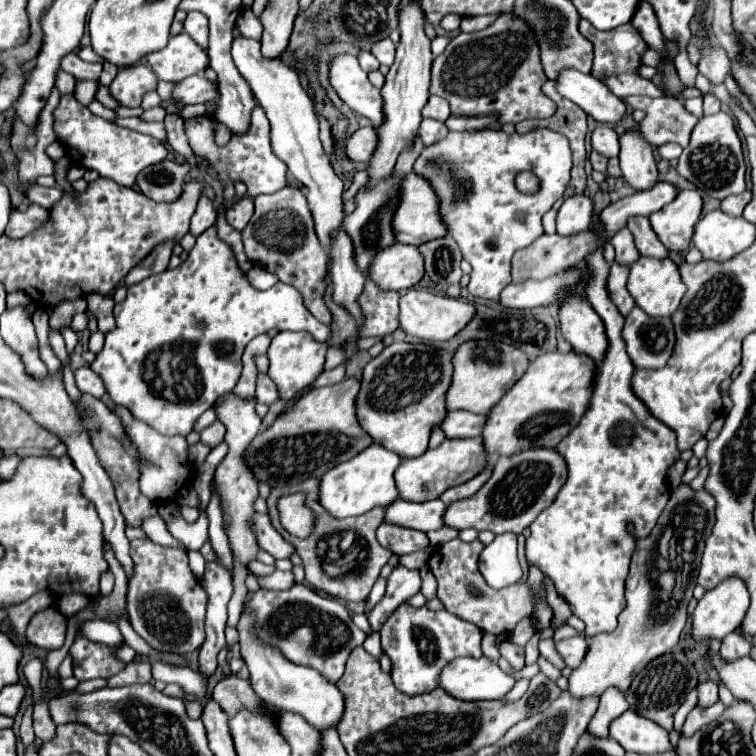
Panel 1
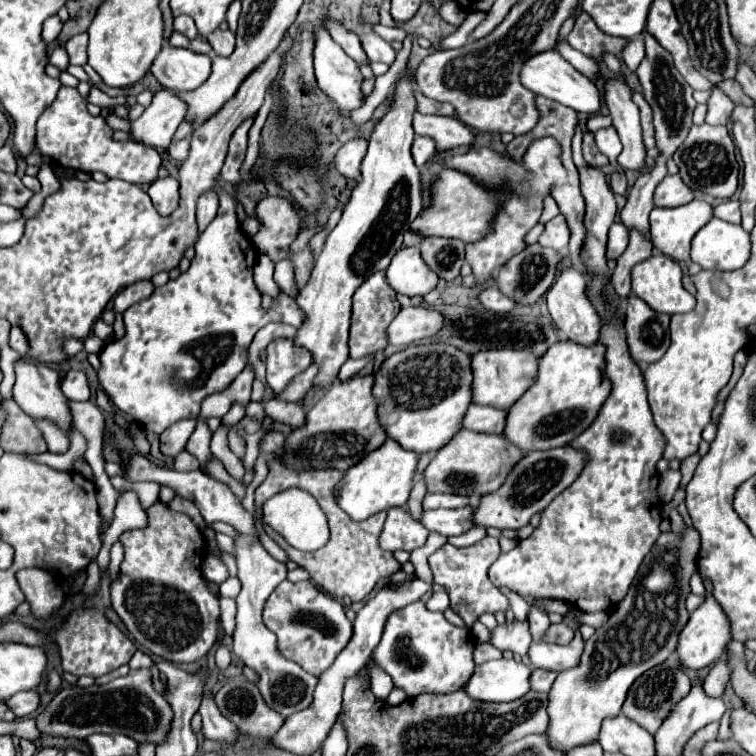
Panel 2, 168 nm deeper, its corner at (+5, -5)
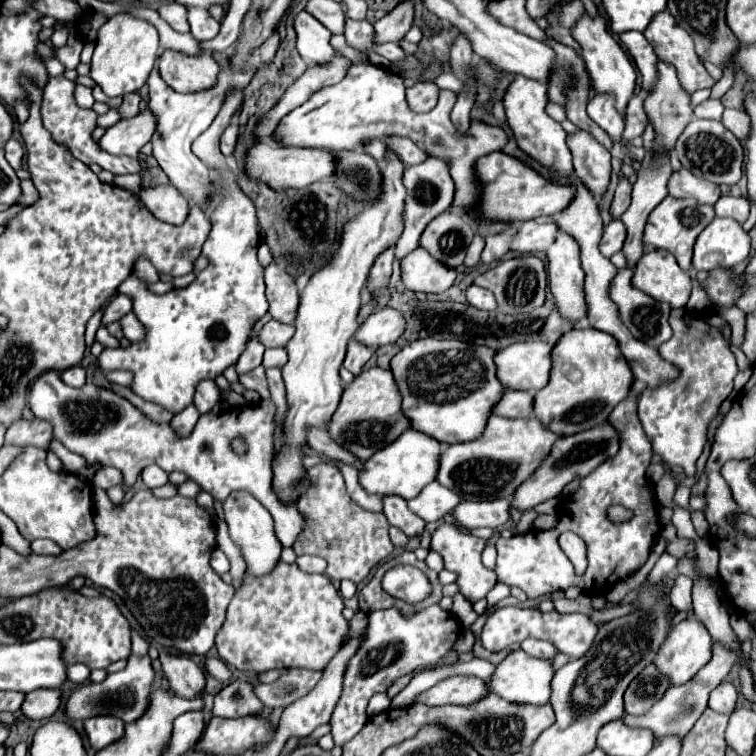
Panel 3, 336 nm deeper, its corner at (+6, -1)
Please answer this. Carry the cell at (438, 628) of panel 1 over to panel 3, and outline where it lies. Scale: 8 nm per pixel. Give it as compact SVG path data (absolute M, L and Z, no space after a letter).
M440 606L424 608L410 618L404 618L396 608L370 612L366 636L356 654L346 664L342 696L336 702L330 718L336 746L344 746L350 738L356 736L356 732L368 722L368 700L378 692L386 692L400 676L430 664L442 666L458 662L458 656L452 652L452 644L458 638L458 634L460 624L456 622L456 616L444 612Z

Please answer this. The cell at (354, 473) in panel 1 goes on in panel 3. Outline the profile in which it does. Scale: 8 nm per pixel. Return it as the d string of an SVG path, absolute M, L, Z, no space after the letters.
M410 428L398 440L394 440L394 444L386 446L384 450L378 450L368 462L364 462L364 470L360 472L360 484L370 494L380 494L380 496L398 494L406 500L416 498L426 484L436 480L440 454L442 454L442 442Z

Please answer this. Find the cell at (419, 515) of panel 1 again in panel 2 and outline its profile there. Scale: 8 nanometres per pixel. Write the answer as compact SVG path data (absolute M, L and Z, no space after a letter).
M471 506L457 510L423 510L419 522L429 532L439 532L443 536L459 536L469 528L473 528Z

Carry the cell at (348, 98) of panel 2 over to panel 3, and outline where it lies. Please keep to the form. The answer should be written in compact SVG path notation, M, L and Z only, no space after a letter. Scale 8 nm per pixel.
M302 10L294 16L294 30L298 36L298 42L296 42L298 52L308 66L324 64L326 60L330 60L334 56L336 50L330 46L332 32L326 26L322 26L306 10Z

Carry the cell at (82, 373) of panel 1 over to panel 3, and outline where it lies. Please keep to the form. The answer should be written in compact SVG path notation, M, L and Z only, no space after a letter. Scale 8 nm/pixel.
M72 366L72 368L64 370L64 372L60 372L60 376L62 376L64 384L70 384L74 388L78 388L78 386L82 386L86 382L86 370L82 366Z

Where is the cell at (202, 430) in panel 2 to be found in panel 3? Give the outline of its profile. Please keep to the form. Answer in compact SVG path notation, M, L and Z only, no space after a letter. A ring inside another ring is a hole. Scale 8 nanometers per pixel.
M44 372L38 380L34 380L34 384L30 384L30 408L36 418L52 424L52 434L58 442L86 460L86 466L80 472L74 472L74 476L82 481L92 481L96 473L93 466L99 462L103 467L118 468L126 486L132 486L146 466L158 464L162 468L170 468L170 472L178 470L188 474L188 478L220 502L224 502L234 490L254 494L272 514L276 536L282 546L292 546L298 532L302 532L302 514L296 512L296 504L284 506L272 494L272 452L276 426L276 406L272 400L234 406L232 410L224 410L220 414L206 412L198 418L188 436L178 436L170 424L152 422L132 402L112 390L100 388L94 382L72 388L60 380L58 372ZM238 436L244 438L248 446L248 452L242 456L234 454L230 448L230 442Z

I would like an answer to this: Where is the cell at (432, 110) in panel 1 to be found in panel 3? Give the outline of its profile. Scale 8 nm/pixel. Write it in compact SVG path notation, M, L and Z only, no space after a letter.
M416 82L406 88L406 102L412 112L430 112L438 100L438 86L434 82Z

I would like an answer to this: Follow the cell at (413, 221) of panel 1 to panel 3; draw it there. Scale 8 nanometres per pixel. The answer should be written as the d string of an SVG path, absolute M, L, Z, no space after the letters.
M492 152L480 158L476 162L476 174L482 182L482 200L474 214L486 220L504 220L520 224L538 216L554 216L566 210L576 194L574 184L560 184L550 178L544 178L540 172L506 152Z

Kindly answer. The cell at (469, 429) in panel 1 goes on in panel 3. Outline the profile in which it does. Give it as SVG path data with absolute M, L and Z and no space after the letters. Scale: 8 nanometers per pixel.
M508 390L506 396L502 396L498 408L494 408L494 414L506 418L528 418L532 416L532 404L534 404L532 392Z

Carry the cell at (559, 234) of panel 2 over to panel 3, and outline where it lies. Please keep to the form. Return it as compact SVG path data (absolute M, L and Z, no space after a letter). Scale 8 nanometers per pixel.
M534 220L522 222L510 244L510 252L518 252L518 254L546 252L546 248L554 242L556 228L558 226L554 222L548 224L536 224Z

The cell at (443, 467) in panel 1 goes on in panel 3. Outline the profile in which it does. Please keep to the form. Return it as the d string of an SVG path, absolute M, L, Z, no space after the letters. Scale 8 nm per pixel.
M492 416L486 424L486 432L478 440L460 442L446 446L442 452L442 466L438 472L438 482L462 500L496 500L512 498L516 488L528 480L534 470L546 460L552 444L560 436L550 432L536 418L502 418Z

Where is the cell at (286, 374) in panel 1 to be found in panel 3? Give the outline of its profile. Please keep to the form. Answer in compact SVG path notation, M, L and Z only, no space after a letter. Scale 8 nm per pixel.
M268 348L268 350L264 352L264 362L262 362L262 366L264 366L264 368L274 368L274 366L282 368L282 366L286 364L286 360L288 360L288 356L286 356L286 350L284 350L284 348Z

